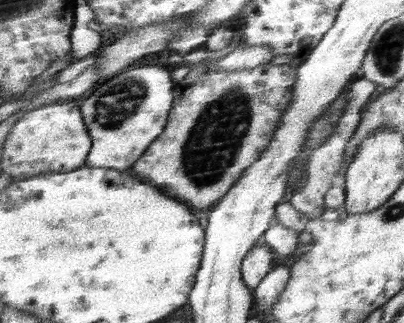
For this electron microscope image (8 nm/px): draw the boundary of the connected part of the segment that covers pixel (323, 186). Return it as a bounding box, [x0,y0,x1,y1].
[289,77,380,220]

